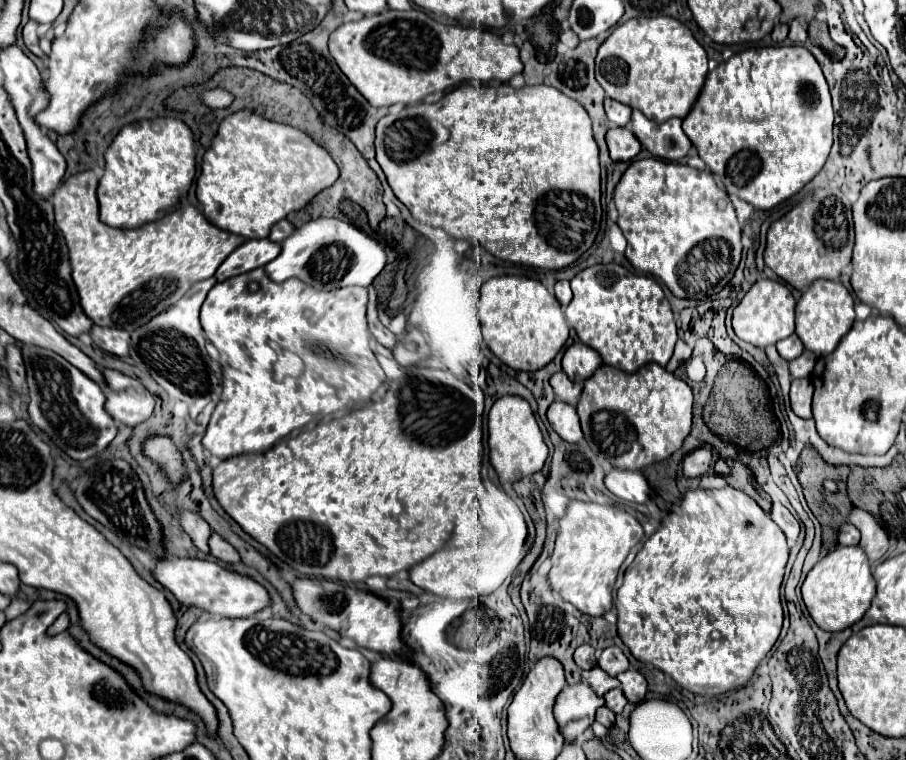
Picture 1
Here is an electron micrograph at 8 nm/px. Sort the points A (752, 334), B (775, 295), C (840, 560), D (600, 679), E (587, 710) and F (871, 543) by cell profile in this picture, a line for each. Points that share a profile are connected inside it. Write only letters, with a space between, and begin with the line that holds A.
A B
C
D
E
F

